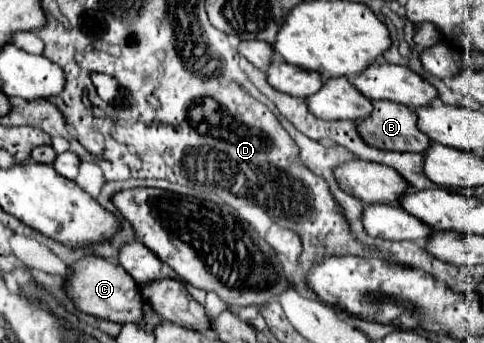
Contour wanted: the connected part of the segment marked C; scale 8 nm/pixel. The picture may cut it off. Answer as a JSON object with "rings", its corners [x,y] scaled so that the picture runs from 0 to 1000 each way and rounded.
{"rings":[[[174,749],[149,778],[149,802],[140,808],[140,860],[153,889],[207,930],[223,930],[236,942],[285,942],[298,924],[298,872],[285,843],[285,825],[252,784],[252,773],[236,773],[231,761],[207,749]]]}

